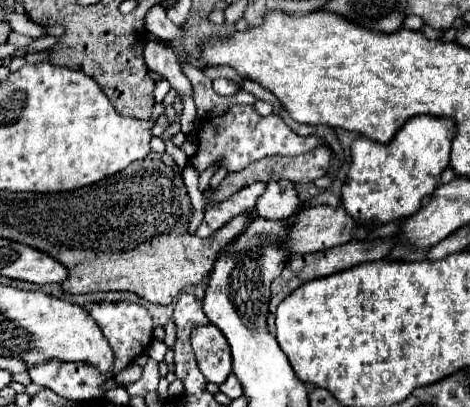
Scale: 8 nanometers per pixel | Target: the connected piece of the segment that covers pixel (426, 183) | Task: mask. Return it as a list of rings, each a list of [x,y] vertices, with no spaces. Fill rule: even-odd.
[[[430,115],[408,119],[398,131],[398,139],[394,137],[388,145],[358,137],[350,147],[350,169],[342,187],[342,205],[346,213],[356,219],[358,225],[384,225],[414,215],[422,199],[432,195],[438,187],[440,173],[450,163],[452,137],[454,123]]]

